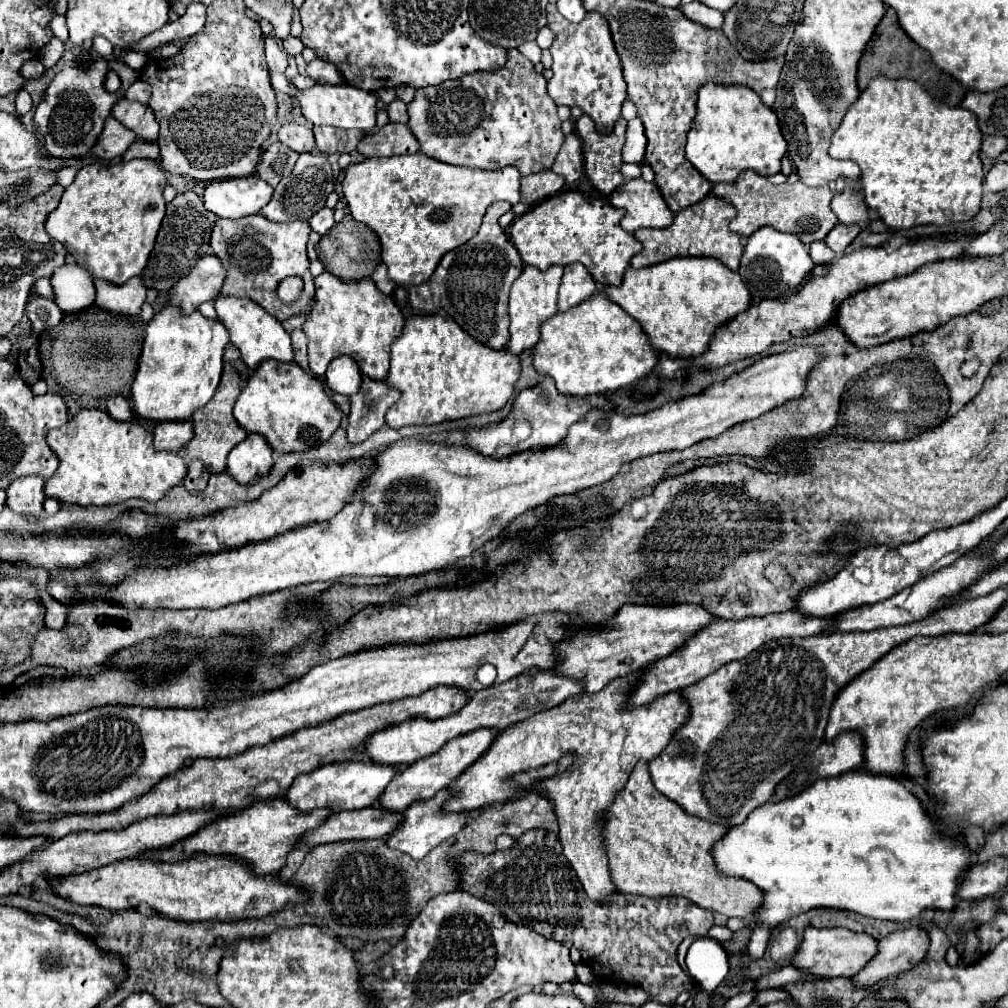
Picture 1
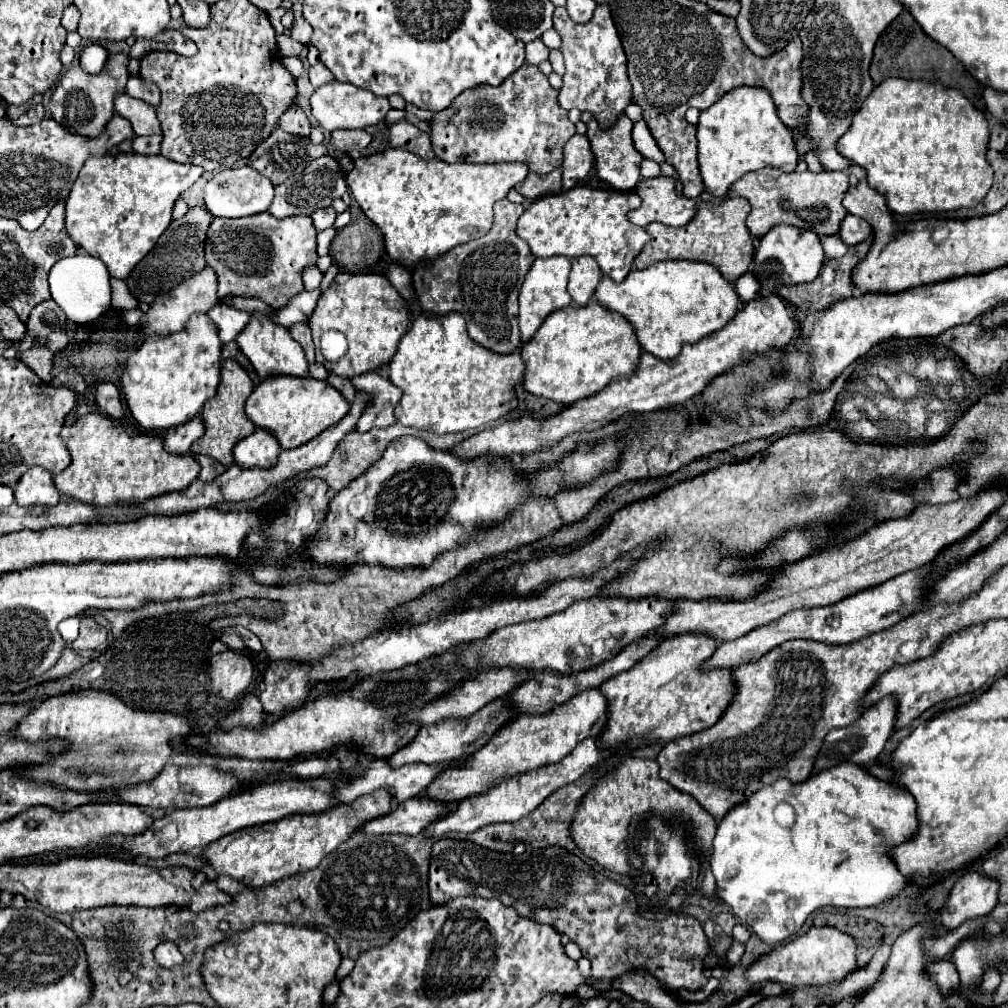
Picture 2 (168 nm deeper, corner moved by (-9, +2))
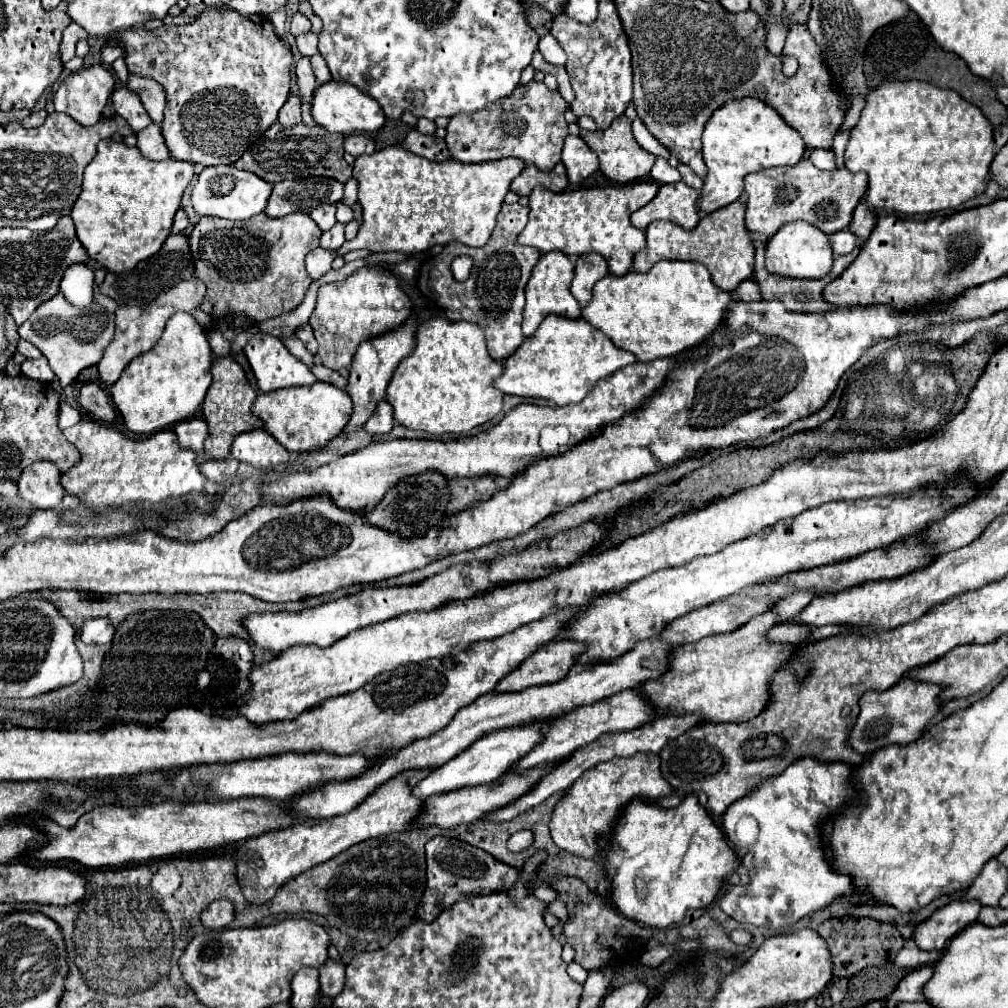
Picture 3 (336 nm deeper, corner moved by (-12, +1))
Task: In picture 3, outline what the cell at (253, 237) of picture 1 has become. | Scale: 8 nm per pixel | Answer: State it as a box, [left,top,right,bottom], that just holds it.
[189,212,319,322]

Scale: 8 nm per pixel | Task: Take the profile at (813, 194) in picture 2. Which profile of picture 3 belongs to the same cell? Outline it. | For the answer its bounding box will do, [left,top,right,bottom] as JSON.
[745,158,867,236]

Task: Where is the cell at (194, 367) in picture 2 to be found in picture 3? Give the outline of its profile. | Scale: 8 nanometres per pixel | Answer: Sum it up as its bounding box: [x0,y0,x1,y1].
[109,312,211,434]

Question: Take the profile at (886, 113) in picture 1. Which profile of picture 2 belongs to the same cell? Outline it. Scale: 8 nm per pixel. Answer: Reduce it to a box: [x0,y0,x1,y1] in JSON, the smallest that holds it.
[838,77,992,215]

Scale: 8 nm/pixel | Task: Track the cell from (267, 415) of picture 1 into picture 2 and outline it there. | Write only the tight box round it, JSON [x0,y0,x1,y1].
[246,375,348,449]

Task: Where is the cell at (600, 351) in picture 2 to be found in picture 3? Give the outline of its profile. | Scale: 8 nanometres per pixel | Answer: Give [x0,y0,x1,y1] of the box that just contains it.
[493,314,635,406]

